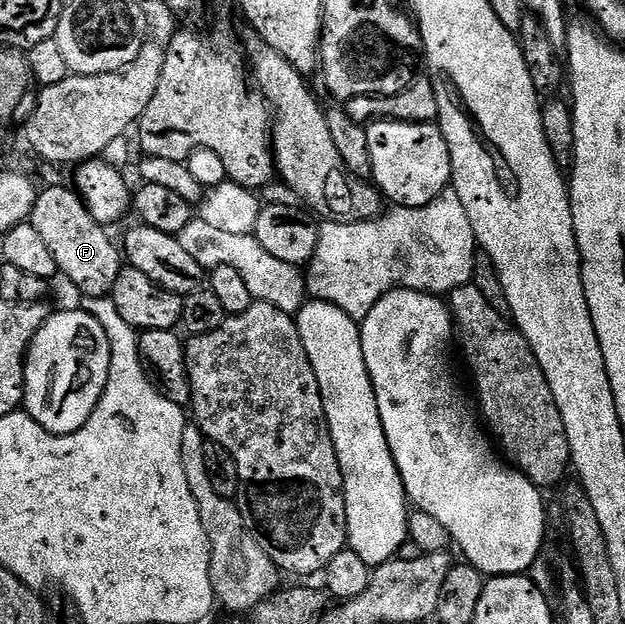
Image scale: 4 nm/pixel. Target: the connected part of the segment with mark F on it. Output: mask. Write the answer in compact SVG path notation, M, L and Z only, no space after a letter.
M47 187L44 191L42 188L35 196L29 222L41 233L53 261L57 261L59 275L67 278L80 291L80 296L88 299L110 296L121 270L120 248L116 240L114 243L107 236L108 228L91 216L83 200L68 187Z

